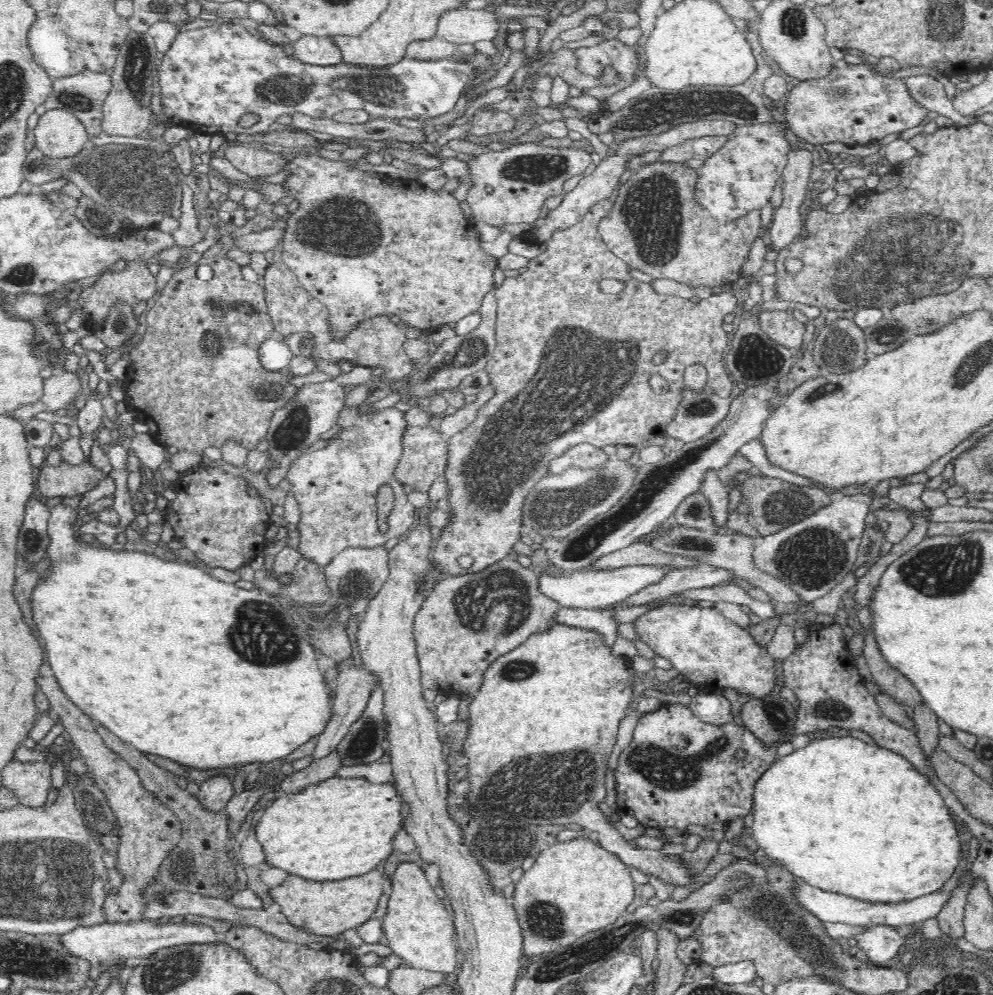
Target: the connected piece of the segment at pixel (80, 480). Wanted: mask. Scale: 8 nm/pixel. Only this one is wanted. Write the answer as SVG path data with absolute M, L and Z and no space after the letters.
M61 457L56 464L44 460L38 466L33 486L46 499L76 498L82 497L88 490L94 490L106 478L106 472L87 457L76 464Z

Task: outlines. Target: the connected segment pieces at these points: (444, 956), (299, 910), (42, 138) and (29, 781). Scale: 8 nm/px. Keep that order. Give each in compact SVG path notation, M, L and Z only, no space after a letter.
M398 860L388 876L388 892L384 896L384 910L378 918L383 943L394 955L408 965L440 971L445 974L456 972L458 954L451 939L454 934L452 919L441 901L436 897L432 886L419 868L417 861Z
M376 869L338 880L308 880L286 874L280 882L272 884L266 894L276 904L286 924L304 934L330 937L348 927L355 929L371 918L382 894L383 880L383 874Z
M48 107L38 114L32 126L36 145L43 154L53 158L76 156L85 152L88 136L84 125L68 109Z
M10 761L2 771L1 784L11 790L18 804L36 807L44 803L51 779L45 762Z

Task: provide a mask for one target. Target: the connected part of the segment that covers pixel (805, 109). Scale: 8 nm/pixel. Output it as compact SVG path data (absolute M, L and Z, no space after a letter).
M838 60L828 73L828 76L818 80L799 81L788 91L785 102L784 115L786 124L792 129L799 140L805 140L815 146L818 142L842 142L854 146L869 144L890 133L899 133L914 127L922 120L930 118L932 113L925 110L905 93L904 85L894 77L882 75L870 66L862 64L848 64Z

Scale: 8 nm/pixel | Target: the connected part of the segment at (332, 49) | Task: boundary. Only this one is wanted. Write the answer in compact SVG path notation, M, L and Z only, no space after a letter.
M302 35L290 44L293 50L293 58L302 64L335 66L341 63L339 52L329 37Z

